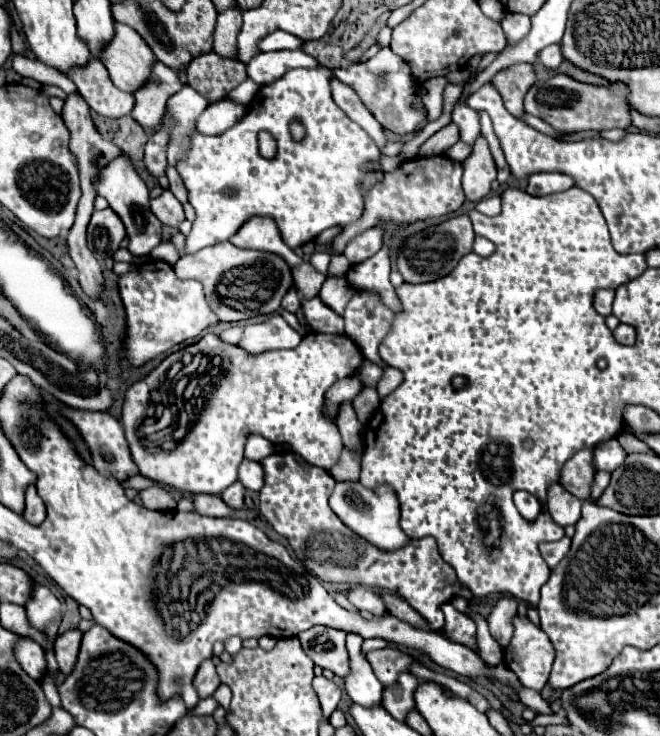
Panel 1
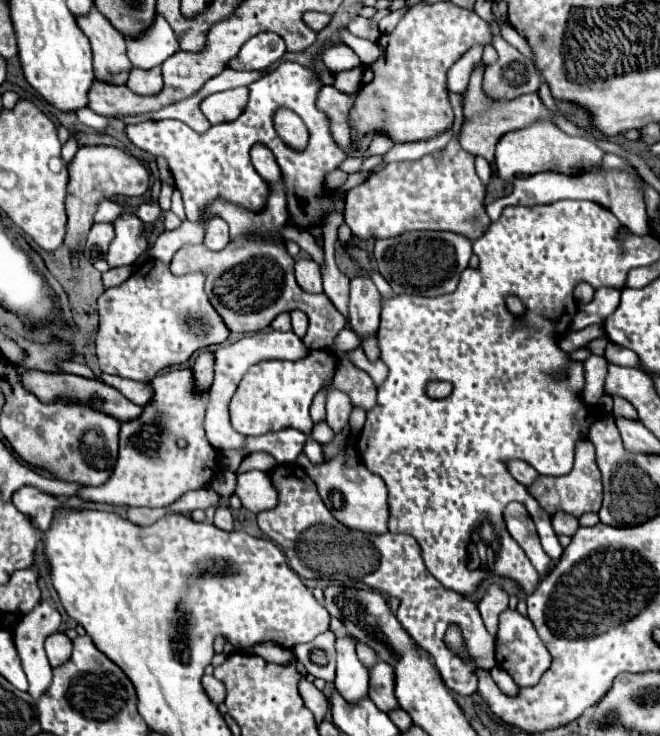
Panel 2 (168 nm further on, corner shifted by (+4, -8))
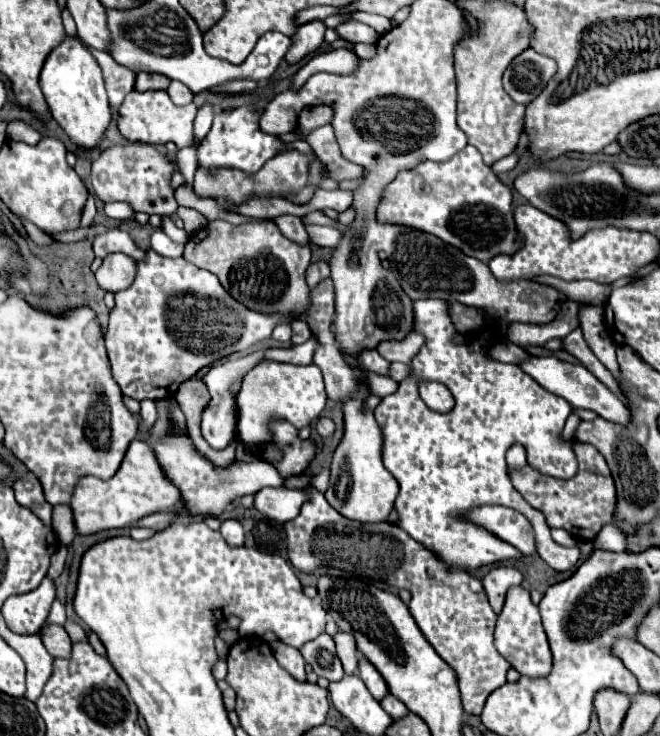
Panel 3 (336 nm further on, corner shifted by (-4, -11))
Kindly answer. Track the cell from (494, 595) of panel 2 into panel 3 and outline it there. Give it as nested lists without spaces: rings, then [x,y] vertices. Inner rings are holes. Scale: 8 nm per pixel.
[[[495,567],[495,569],[491,569],[483,577],[485,593],[487,593],[489,603],[491,603],[491,607],[493,607],[493,611],[497,615],[503,609],[503,603],[505,603],[505,597],[507,597],[509,587],[521,585],[521,581],[523,581],[521,573],[517,569],[511,569],[511,567]]]

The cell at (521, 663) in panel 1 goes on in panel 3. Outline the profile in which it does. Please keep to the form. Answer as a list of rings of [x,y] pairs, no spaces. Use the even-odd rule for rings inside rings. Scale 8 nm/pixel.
[[[511,587],[509,595],[505,599],[505,607],[497,617],[495,627],[495,647],[497,651],[511,663],[513,669],[517,669],[523,677],[547,677],[553,669],[553,655],[547,643],[547,635],[541,625],[541,617],[537,611],[537,605],[531,603],[529,591],[523,587]]]

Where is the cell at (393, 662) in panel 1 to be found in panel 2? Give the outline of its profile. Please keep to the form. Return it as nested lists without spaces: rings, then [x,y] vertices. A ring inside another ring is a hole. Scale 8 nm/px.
[[[357,644],[357,656],[359,656],[361,664],[367,666],[367,668],[371,668],[371,666],[377,662],[375,652],[373,652],[369,646],[365,646],[365,644]]]

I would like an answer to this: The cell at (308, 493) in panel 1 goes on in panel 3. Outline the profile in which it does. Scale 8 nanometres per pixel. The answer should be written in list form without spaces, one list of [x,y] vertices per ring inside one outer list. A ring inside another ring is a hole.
[[[305,487],[305,493],[307,501],[303,503],[301,513],[283,523],[291,565],[303,573],[313,573],[319,567],[333,567],[373,581],[383,581],[395,589],[407,589],[411,593],[409,611],[417,627],[457,673],[465,713],[481,715],[487,695],[507,681],[505,675],[509,671],[509,663],[493,645],[497,615],[489,607],[481,581],[467,571],[445,571],[425,547],[405,535],[397,525],[353,523],[337,513],[315,487]]]

